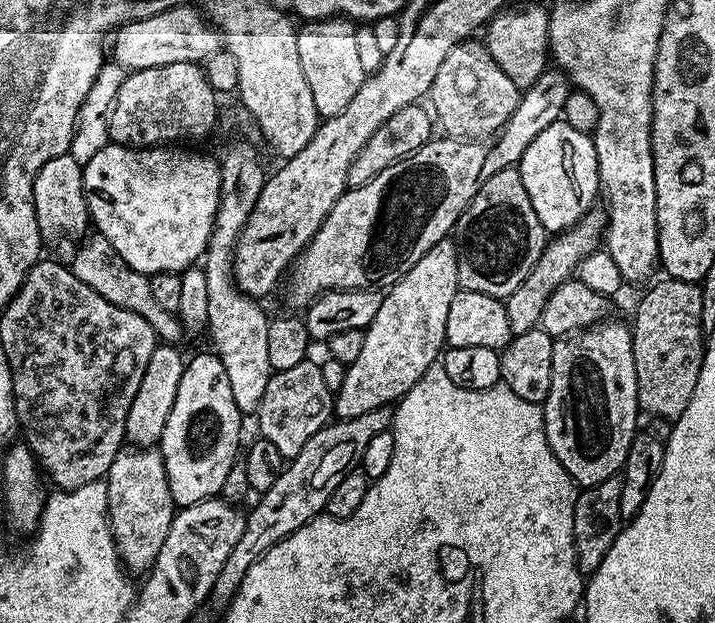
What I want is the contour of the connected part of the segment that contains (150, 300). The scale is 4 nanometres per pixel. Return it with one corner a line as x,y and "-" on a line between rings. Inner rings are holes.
92,234
84,242
85,244
73,254
72,260
70,259
72,273
82,282
86,282
86,286
90,286
90,290
102,294
102,298
106,298
106,302
114,302
114,306
122,306
122,310
130,310
134,314
146,318
146,322
150,322
150,326
156,331
156,335
161,341
175,341
175,336
182,332
182,325
175,312
165,310
154,299
148,277
131,268
120,257
118,250
114,250
114,246
110,246
106,237

